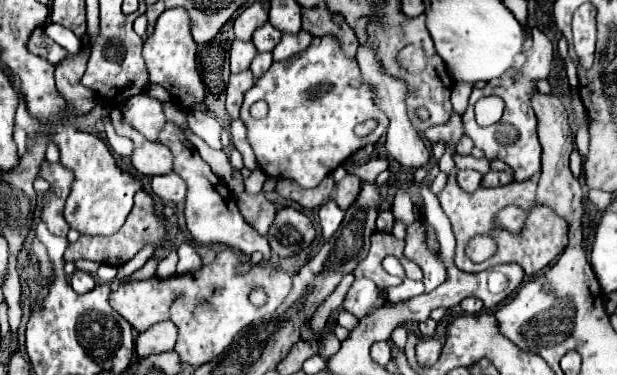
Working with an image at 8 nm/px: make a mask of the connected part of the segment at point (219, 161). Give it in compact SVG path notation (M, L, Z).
M185 134L187 136L187 140L199 150L199 154L201 154L201 158L211 166L211 170L223 180L223 182L227 182L229 178L231 178L231 174L233 174L233 170L231 170L231 164L229 164L229 158L225 156L225 152L223 150L213 150L213 148L209 148L201 138L197 138L195 134Z

